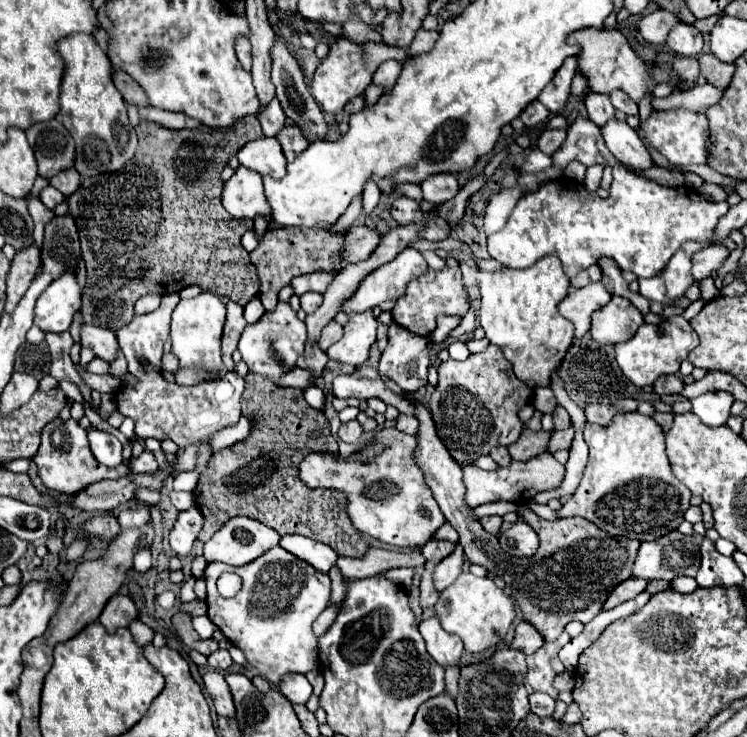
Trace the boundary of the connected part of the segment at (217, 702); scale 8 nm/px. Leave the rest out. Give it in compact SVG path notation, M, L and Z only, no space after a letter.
M210 670L202 676L202 680L204 680L204 686L206 686L208 694L212 696L216 712L222 714L222 716L234 716L236 708L234 708L234 702L232 702L230 688L224 680L224 674L220 674L216 670Z

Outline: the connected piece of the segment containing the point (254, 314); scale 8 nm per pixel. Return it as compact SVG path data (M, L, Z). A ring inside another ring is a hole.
M254 298L254 300L250 300L246 306L244 306L244 318L246 318L246 322L250 322L250 324L256 324L262 316L264 316L264 306L262 306L262 302L258 300L258 298Z

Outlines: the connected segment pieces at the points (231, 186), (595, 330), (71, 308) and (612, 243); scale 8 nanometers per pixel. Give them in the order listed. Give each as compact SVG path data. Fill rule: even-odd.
M240 166L234 176L224 184L222 190L222 204L224 208L234 216L234 218L254 218L256 214L264 214L268 218L268 222L272 224L270 216L268 216L268 206L266 206L266 198L264 198L264 188L262 188L262 176L254 170L248 170L244 166Z
M612 296L612 300L594 314L590 334L600 344L618 344L628 340L642 324L644 318L640 310L628 298Z
M74 274L54 280L36 300L34 324L44 332L64 332L72 324L74 312L80 308L82 290Z
M616 164L613 168L614 182L611 184L610 196L602 200L596 194L588 194L582 184L568 184L560 180L552 180L542 184L536 192L526 192L516 202L506 226L500 232L488 236L488 252L494 260L498 260L506 268L528 268L536 264L546 254L556 254L568 278L578 274L580 270L598 262L598 258L608 256L618 262L622 270L634 272L638 278L652 278L660 274L668 260L682 248L684 242L708 242L714 236L718 220L728 212L726 202L708 202L698 196L692 186L670 188L662 186L654 180L648 180L642 174L626 170L624 164Z

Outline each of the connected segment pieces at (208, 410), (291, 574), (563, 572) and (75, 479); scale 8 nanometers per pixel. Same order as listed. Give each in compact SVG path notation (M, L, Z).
M166 294L162 296L162 304L158 310L134 316L130 324L118 330L122 352L128 360L128 372L136 378L134 384L124 384L116 392L118 410L136 422L136 436L138 438L156 438L166 440L170 438L180 448L184 446L198 446L198 464L192 472L177 475L173 481L176 491L193 492L199 475L208 465L212 456L210 452L210 438L228 426L236 426L240 420L240 396L244 390L244 378L236 372L228 372L224 378L200 382L194 386L180 386L172 384L162 374L162 348L170 333L172 312L180 302L180 294Z
M274 546L254 562L232 570L240 574L242 590L232 600L224 600L216 590L216 580L230 568L232 566L224 562L212 562L204 572L208 586L208 618L216 628L220 628L224 636L246 654L250 666L254 666L272 686L278 686L284 674L306 674L316 670L318 636L314 634L312 624L330 604L328 574L302 562L284 548Z
M416 404L416 410L416 418L420 420L420 430L416 434L416 462L422 466L426 482L432 488L434 500L438 502L442 514L450 518L450 524L460 534L460 544L466 558L474 564L482 564L492 576L498 576L506 582L506 586L512 590L512 598L522 610L524 620L532 622L546 642L556 640L570 620L590 622L596 614L600 614L614 586L630 578L630 570L638 552L638 540L610 536L584 518L562 518L548 522L528 510L526 504L521 504L516 513L540 536L540 548L532 558L508 556L500 548L498 538L490 536L470 514L470 508L464 502L462 468L438 438L430 412L422 404Z
M54 418L50 424L44 426L42 430L42 444L38 454L32 458L36 462L38 474L44 482L44 486L48 490L60 492L60 494L74 494L82 488L86 488L86 484L94 484L98 480L106 480L106 478L122 478L128 476L132 470L126 464L120 464L116 468L108 468L96 462L96 458L92 456L90 448L88 448L88 436L86 430L76 422L76 420L62 420L62 418Z

